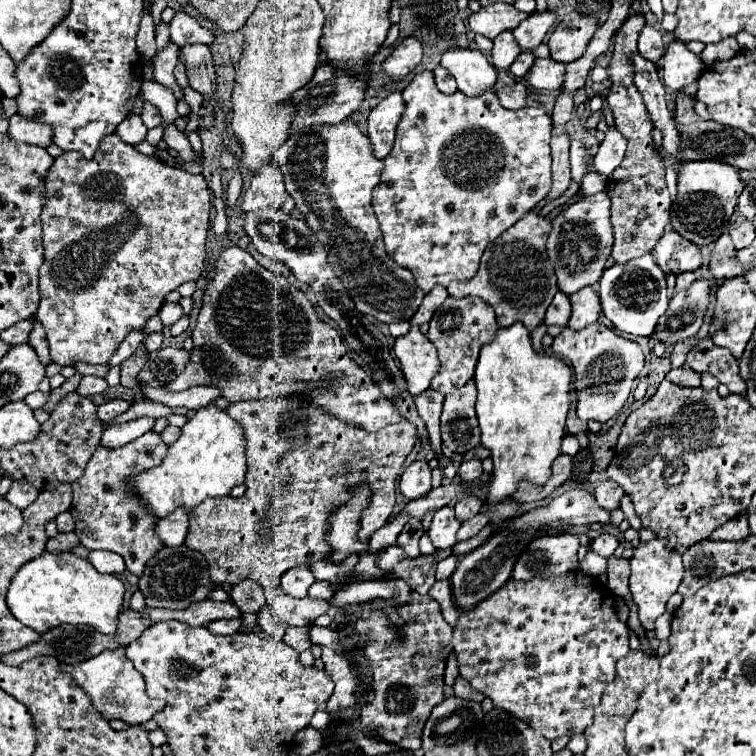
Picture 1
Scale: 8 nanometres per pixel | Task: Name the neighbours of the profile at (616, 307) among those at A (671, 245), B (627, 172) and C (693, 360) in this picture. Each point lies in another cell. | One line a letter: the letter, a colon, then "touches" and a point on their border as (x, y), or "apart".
A: touches (658, 265)
B: touches (633, 258)
C: apart

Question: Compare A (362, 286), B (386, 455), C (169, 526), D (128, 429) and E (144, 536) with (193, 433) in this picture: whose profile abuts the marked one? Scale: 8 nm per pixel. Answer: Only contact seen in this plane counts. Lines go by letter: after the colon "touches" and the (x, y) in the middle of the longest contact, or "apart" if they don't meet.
A: apart
B: touches (244, 441)
C: touches (175, 509)
D: apart
E: touches (137, 494)

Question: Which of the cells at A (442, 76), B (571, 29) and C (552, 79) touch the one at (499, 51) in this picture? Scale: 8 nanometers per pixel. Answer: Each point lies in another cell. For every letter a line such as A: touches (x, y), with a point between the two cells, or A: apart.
A: apart
B: apart
C: apart

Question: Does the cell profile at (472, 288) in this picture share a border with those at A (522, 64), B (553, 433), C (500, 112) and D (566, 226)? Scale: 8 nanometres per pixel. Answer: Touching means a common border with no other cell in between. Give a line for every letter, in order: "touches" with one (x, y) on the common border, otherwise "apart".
A: apart
B: touches (517, 321)
C: touches (485, 250)
D: touches (547, 240)

